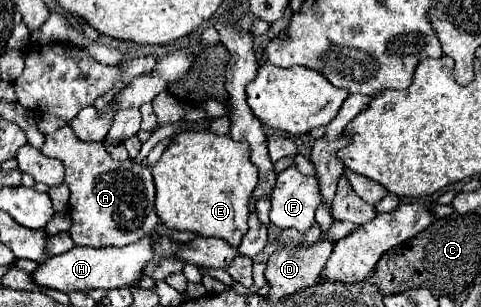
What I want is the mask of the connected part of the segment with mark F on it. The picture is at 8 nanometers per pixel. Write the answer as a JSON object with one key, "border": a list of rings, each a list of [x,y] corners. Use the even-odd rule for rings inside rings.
{"border":[[[295,166],[277,174],[271,198],[271,224],[277,228],[295,228],[307,234],[315,222],[315,210],[321,202],[317,180],[301,174]]]}

